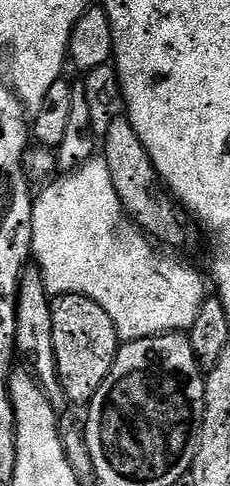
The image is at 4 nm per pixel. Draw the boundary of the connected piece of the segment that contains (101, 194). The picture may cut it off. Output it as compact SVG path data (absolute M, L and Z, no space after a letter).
M103 160L89 161L78 170L59 177L54 179L56 182L52 186L45 187L37 194L33 208L31 253L34 265L41 272L47 293L52 296L89 296L89 300L105 308L109 320L113 320L113 328L117 328L123 342L190 331L193 320L197 320L197 312L201 312L201 304L209 297L209 286L205 278L203 283L202 276L193 267L186 266L183 262L174 262L150 246L148 235L132 224L124 213L109 168Z

